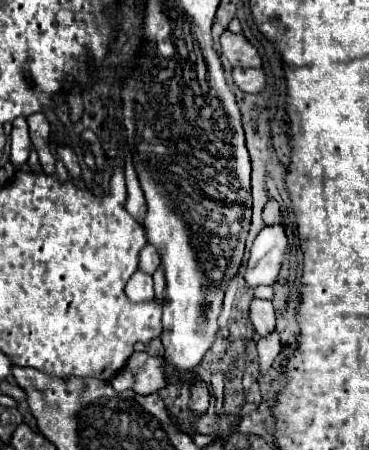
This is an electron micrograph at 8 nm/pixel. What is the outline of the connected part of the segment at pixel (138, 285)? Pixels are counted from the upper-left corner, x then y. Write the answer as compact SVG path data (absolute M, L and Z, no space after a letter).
M137 270L127 286L125 286L125 294L129 300L133 302L147 302L147 300L153 300L153 278L141 270Z

